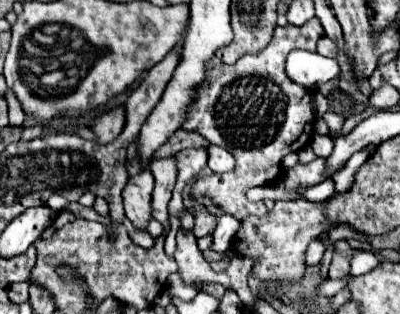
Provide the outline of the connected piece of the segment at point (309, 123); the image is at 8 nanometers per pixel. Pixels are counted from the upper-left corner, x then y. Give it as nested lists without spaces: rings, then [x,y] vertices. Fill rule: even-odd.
[[[314,17],[302,27],[286,25],[276,27],[274,37],[266,49],[258,55],[246,55],[236,65],[218,65],[208,69],[208,79],[198,89],[198,99],[190,107],[184,123],[186,131],[196,131],[212,145],[226,147],[236,157],[236,169],[226,175],[208,175],[196,179],[190,189],[192,213],[196,217],[194,235],[206,237],[214,233],[222,215],[232,215],[238,221],[248,215],[264,217],[268,209],[264,201],[248,201],[246,191],[256,185],[268,185],[272,173],[282,173],[282,157],[290,151],[304,149],[314,135],[316,115],[312,111],[312,93],[294,85],[284,71],[286,55],[294,49],[316,51],[316,43],[322,37],[322,25]]]

